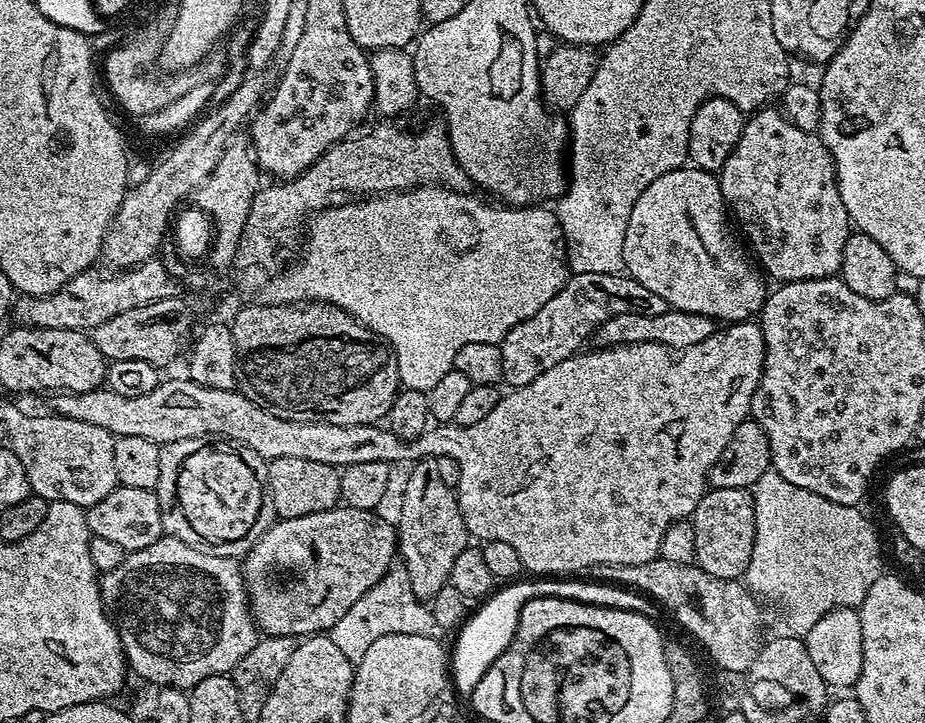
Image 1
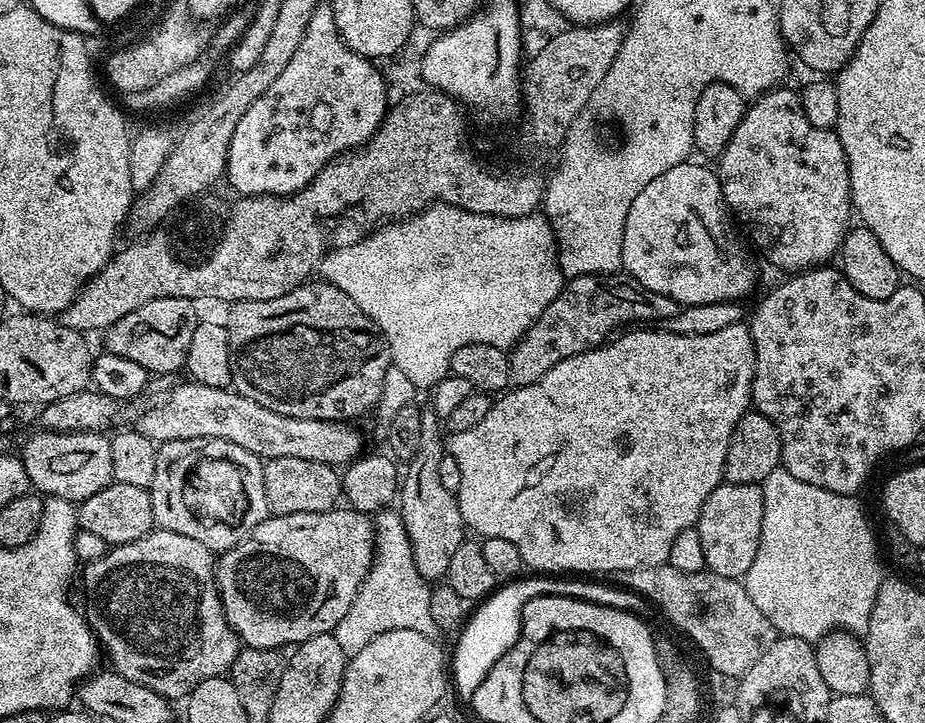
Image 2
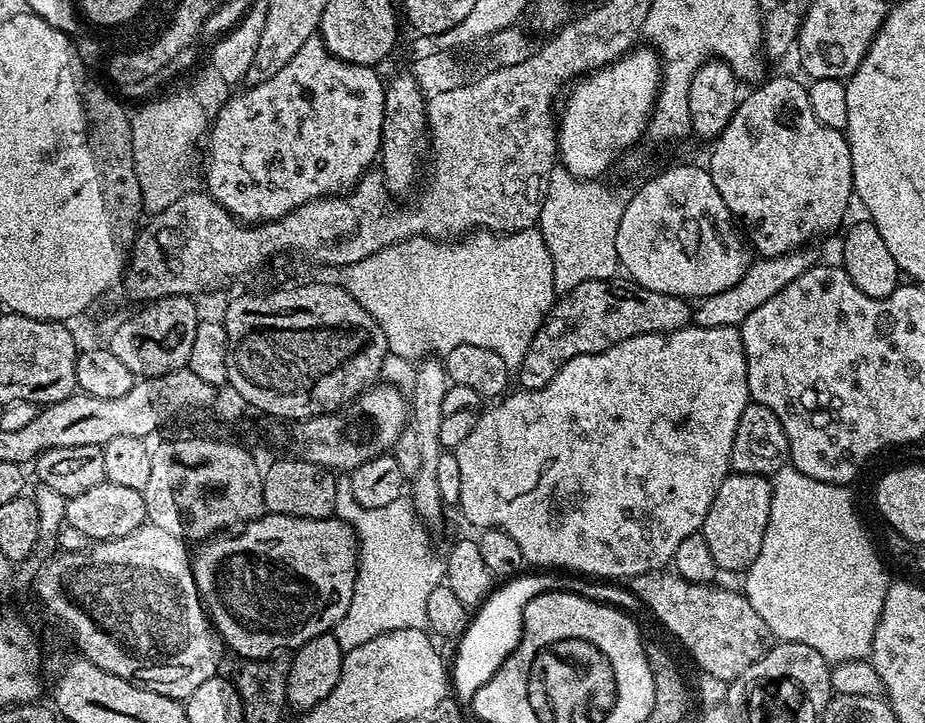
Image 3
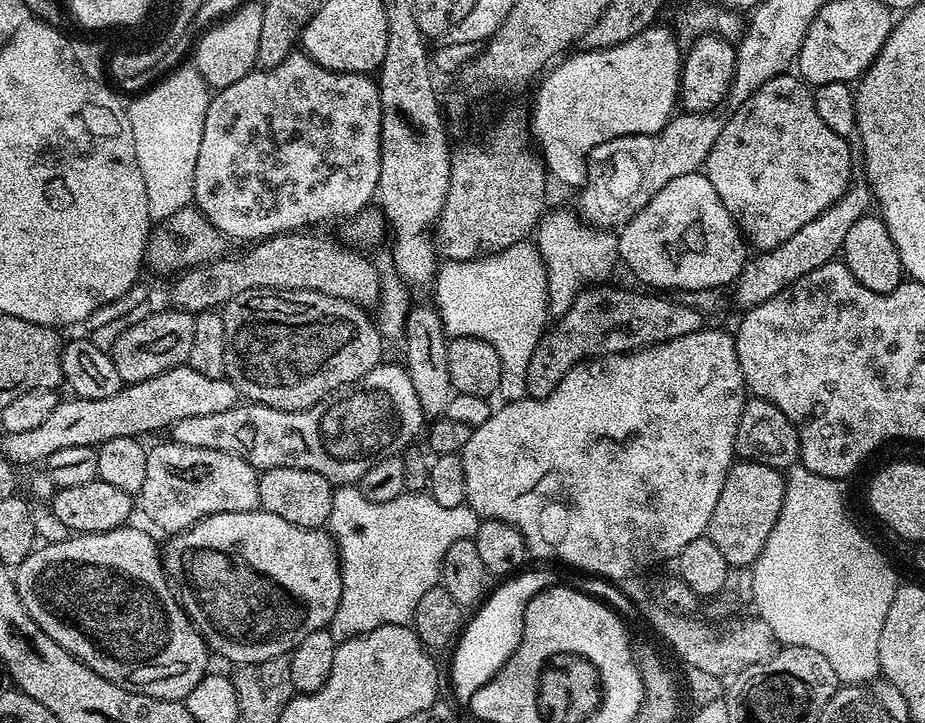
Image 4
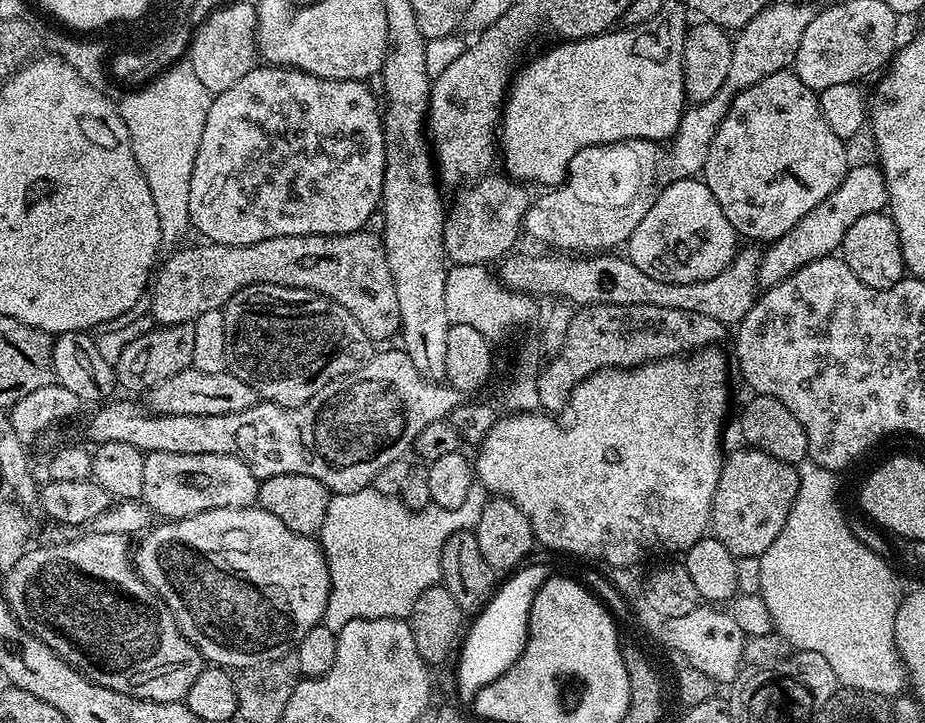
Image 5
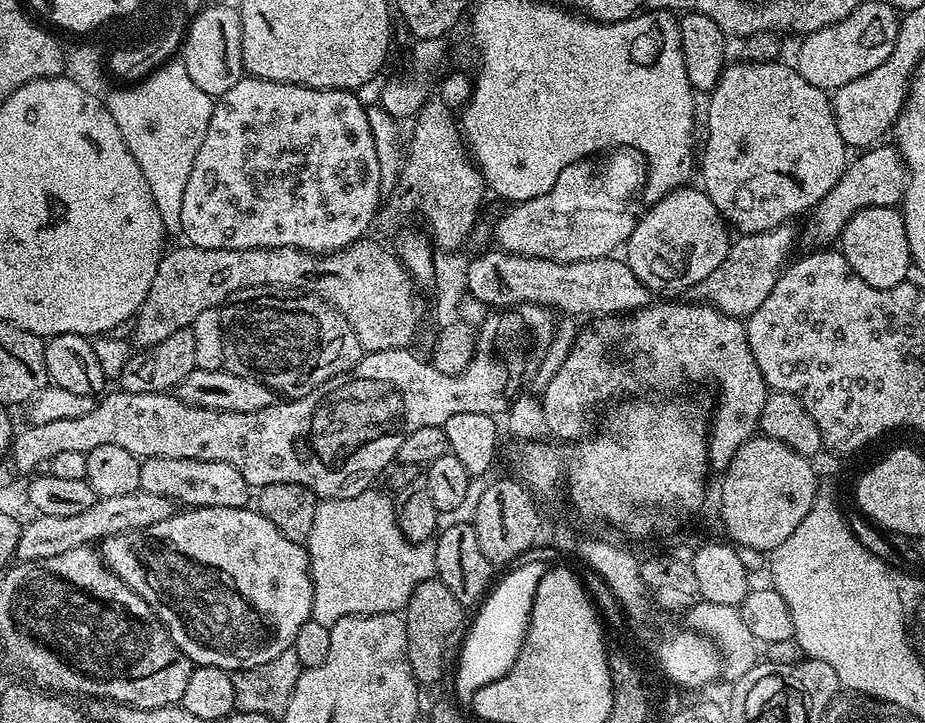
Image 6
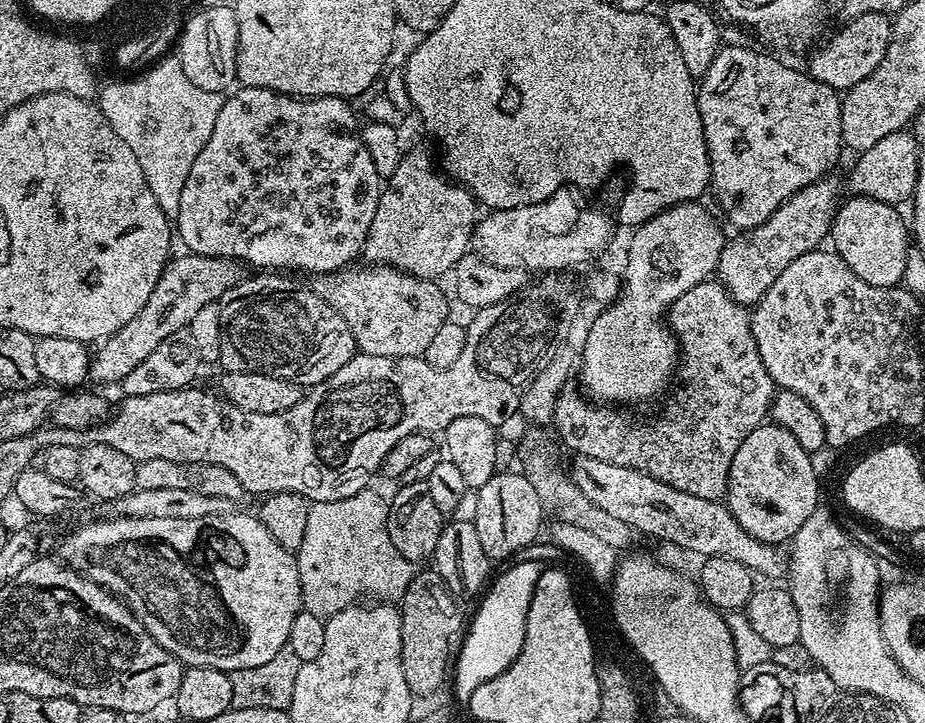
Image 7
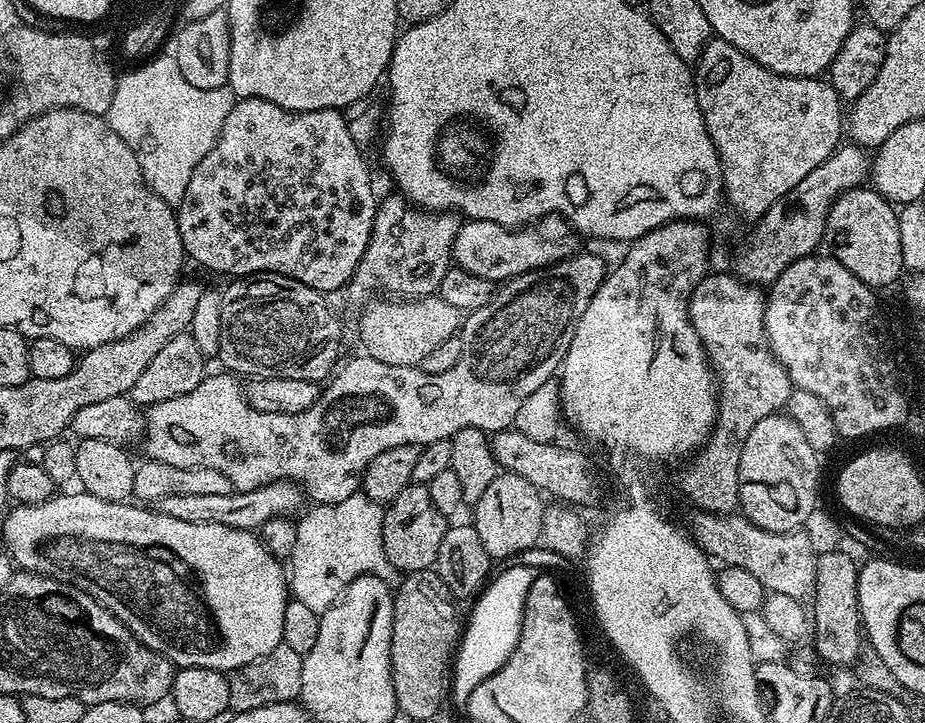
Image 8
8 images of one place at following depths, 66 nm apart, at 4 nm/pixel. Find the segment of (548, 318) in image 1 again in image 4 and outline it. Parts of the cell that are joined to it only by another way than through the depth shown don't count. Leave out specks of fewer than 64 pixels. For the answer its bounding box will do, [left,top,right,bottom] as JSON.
[526,286,702,399]

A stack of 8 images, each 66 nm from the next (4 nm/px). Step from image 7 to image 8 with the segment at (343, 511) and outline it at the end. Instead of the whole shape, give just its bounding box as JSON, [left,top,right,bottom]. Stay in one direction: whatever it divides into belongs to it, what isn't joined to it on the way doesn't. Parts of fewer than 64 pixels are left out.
[290,494,390,614]

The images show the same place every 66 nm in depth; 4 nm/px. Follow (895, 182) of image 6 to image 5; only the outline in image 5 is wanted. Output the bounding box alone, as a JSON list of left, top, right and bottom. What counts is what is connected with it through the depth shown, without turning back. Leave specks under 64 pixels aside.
[758,163,888,289]

